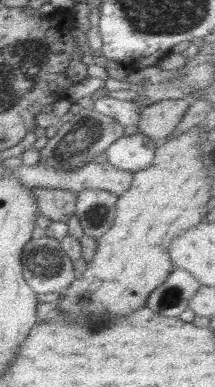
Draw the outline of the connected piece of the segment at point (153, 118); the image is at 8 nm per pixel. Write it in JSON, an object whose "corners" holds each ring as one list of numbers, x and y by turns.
{"corners":[[189,98,168,99,144,107,137,124,139,133,154,142,162,142,176,129,191,103]]}

